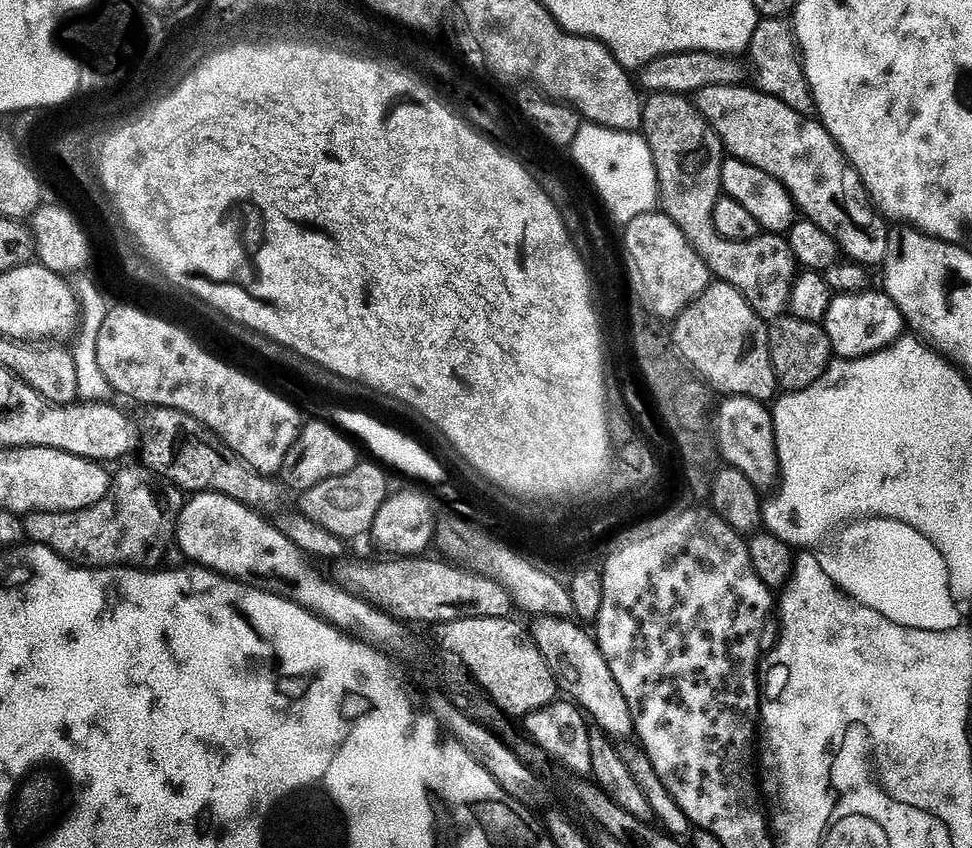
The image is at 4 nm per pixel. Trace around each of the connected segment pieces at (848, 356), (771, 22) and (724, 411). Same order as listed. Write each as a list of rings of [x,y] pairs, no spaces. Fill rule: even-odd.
[[[882,290],[868,292],[837,293],[830,304],[830,310],[822,321],[833,355],[842,360],[860,360],[891,347],[905,333],[906,321],[888,294]]]
[[[761,19],[758,30],[754,30],[754,38],[748,47],[746,59],[752,63],[751,83],[757,92],[764,92],[767,96],[786,102],[790,110],[798,110],[804,116],[812,116],[816,112],[816,103],[804,73],[800,46],[796,43],[796,33],[787,19]]]
[[[730,396],[723,401],[720,413],[714,416],[715,447],[722,457],[723,463],[729,468],[736,468],[757,489],[765,490],[780,479],[780,459],[776,449],[776,435],[772,413],[759,400],[751,400],[745,396]],[[724,455],[724,458],[723,458]]]

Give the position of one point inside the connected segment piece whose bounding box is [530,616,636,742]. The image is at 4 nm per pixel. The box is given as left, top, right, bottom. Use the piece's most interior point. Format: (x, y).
(581, 670)

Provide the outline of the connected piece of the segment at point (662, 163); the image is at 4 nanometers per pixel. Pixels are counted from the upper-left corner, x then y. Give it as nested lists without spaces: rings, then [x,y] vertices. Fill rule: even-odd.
[[[657,92],[643,103],[642,130],[654,154],[663,211],[686,234],[713,275],[737,288],[759,316],[771,322],[785,315],[792,281],[798,275],[796,258],[787,239],[780,234],[761,234],[750,242],[734,242],[722,238],[714,226],[714,206],[722,199],[722,166],[726,153],[712,123],[687,95]]]

